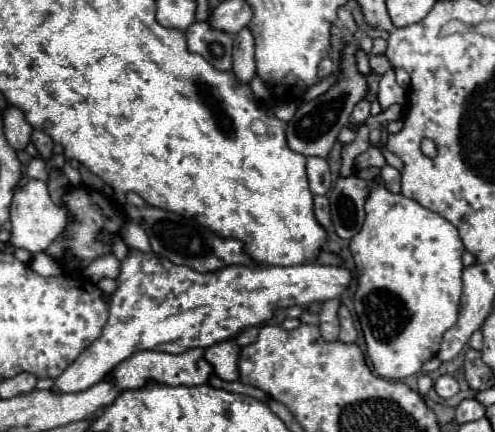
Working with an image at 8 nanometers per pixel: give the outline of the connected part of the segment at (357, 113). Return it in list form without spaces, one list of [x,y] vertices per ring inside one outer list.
[[[361,100],[355,108],[353,108],[353,114],[351,114],[351,120],[353,122],[357,122],[357,124],[361,124],[361,122],[365,122],[367,118],[369,118],[369,100]]]

